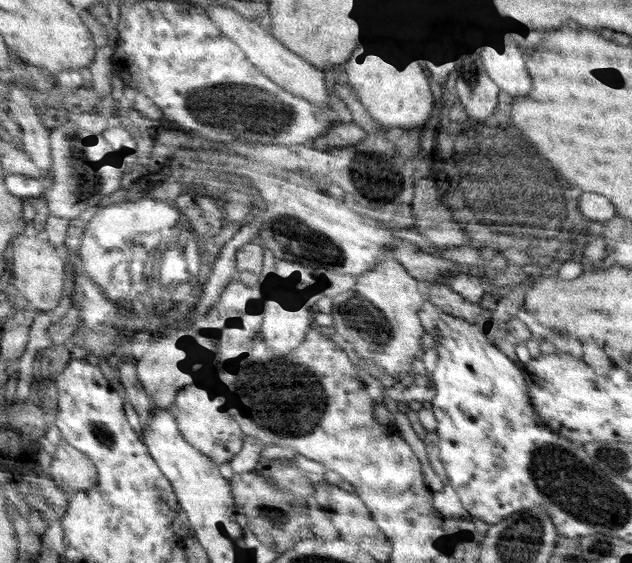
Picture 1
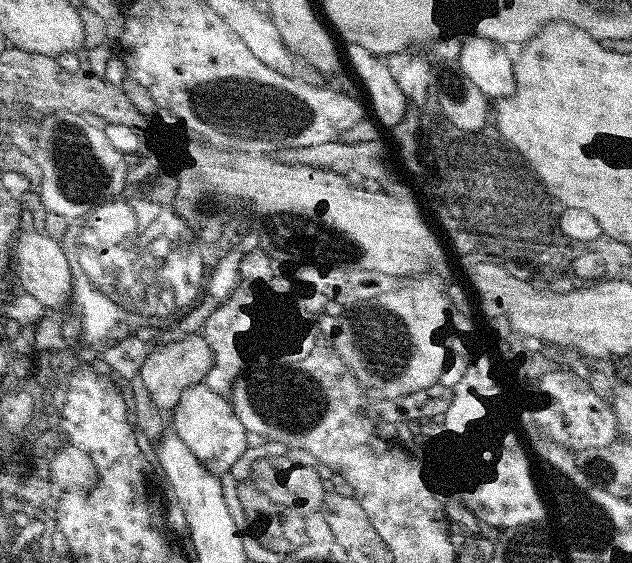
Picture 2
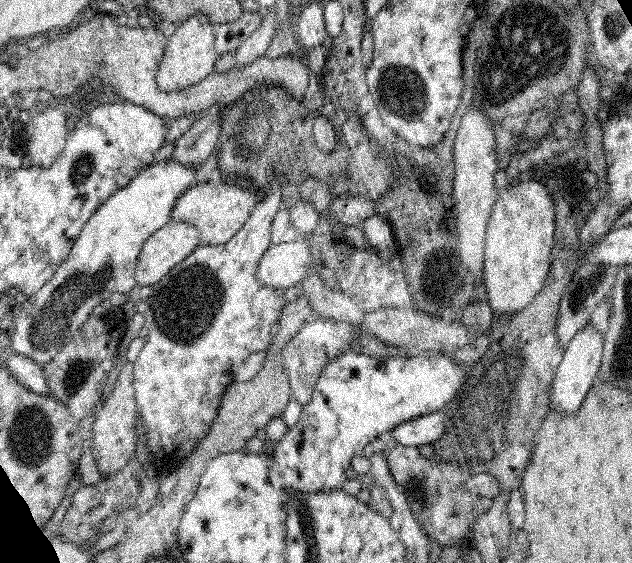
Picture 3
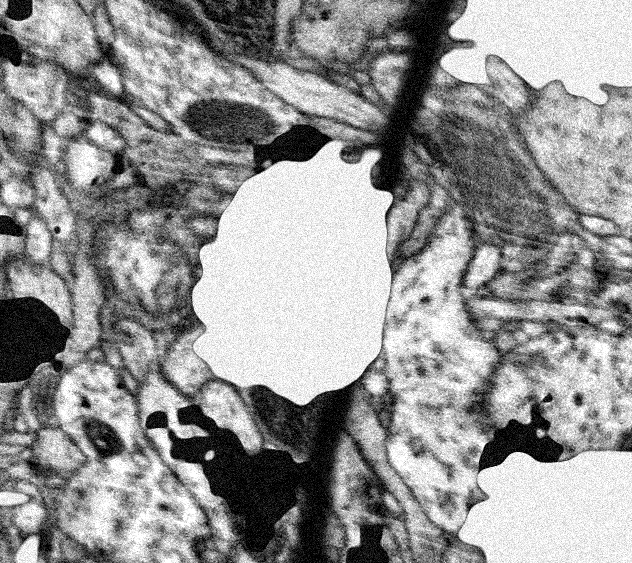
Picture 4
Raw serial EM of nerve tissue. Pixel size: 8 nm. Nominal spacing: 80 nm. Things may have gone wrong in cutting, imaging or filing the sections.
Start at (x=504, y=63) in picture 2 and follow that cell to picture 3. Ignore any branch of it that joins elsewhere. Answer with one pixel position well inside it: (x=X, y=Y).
(x=581, y=361)

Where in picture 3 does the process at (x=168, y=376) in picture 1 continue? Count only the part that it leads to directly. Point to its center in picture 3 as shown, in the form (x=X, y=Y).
(x=219, y=212)

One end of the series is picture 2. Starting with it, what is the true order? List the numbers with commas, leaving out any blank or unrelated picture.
2, 1, 4, 3

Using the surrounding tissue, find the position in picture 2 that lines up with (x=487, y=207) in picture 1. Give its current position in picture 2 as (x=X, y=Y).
(x=479, y=216)

